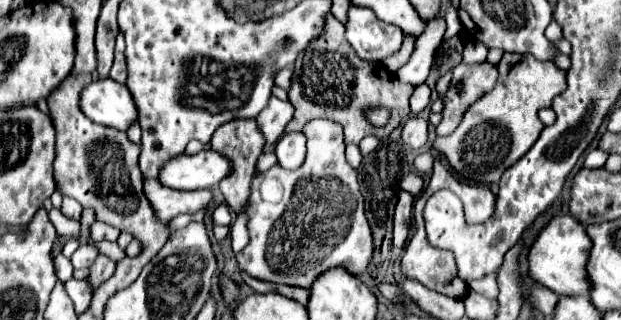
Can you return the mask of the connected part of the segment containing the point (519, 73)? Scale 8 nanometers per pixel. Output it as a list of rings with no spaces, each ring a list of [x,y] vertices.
[[[504,53],[498,71],[500,81],[496,87],[468,109],[458,129],[434,141],[434,149],[446,155],[456,173],[470,183],[498,183],[502,173],[528,153],[544,129],[538,111],[550,107],[552,99],[566,89],[566,73],[552,61],[538,61],[532,55]]]

